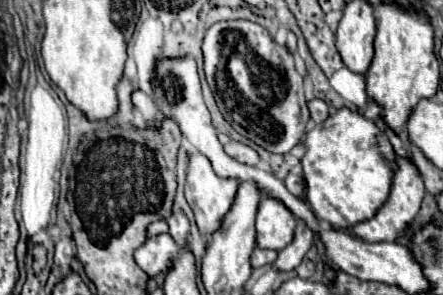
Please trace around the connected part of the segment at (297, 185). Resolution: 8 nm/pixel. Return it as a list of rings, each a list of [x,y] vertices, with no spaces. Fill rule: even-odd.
[[[289,173],[289,175],[285,177],[285,185],[287,185],[289,193],[293,193],[295,197],[299,197],[299,199],[305,197],[305,185],[303,185],[303,179],[301,179],[301,177]]]

